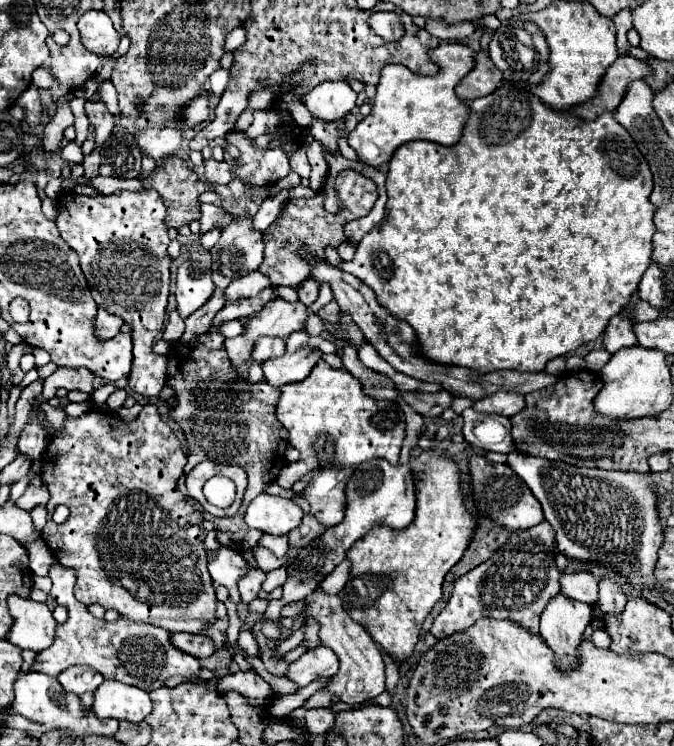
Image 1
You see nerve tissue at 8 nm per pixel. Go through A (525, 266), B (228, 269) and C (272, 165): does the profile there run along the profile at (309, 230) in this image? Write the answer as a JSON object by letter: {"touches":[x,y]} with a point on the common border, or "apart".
{"A":{"touches":[326,247]},"B":{"touches":[264,249]},"C":"apart"}

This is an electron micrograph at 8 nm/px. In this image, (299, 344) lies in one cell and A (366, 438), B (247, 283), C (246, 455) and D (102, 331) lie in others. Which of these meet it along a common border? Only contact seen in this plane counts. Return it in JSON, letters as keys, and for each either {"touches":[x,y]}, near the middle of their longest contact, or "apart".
{"A":{"touches":[303,378]},"B":"apart","C":{"touches":[270,384]},"D":"apart"}

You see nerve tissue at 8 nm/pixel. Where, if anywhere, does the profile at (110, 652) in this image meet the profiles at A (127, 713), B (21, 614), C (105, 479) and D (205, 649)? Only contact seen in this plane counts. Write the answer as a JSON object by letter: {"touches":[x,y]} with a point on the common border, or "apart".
{"A":{"touches":[128,684]},"B":{"touches":[51,642]},"C":{"touches":[74,583]},"D":{"touches":[182,650]}}

